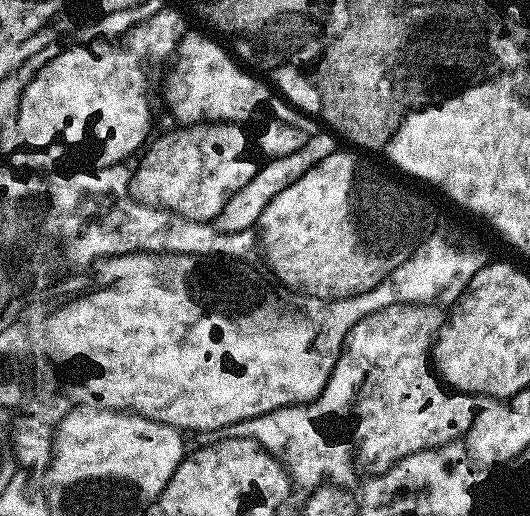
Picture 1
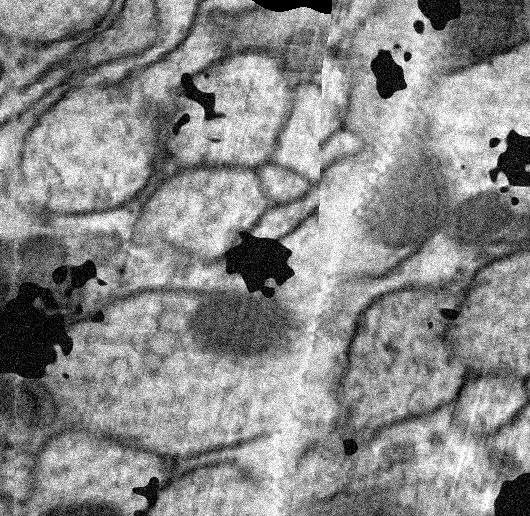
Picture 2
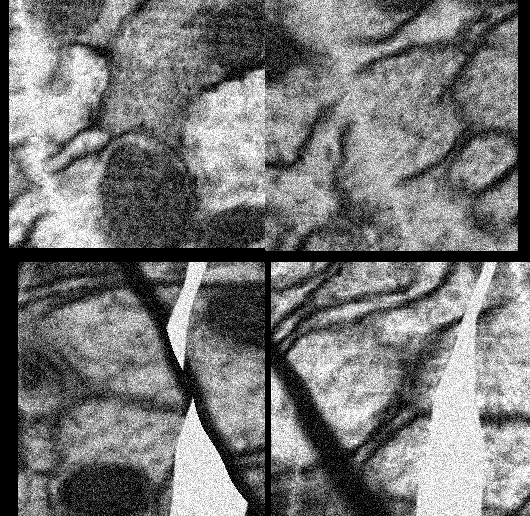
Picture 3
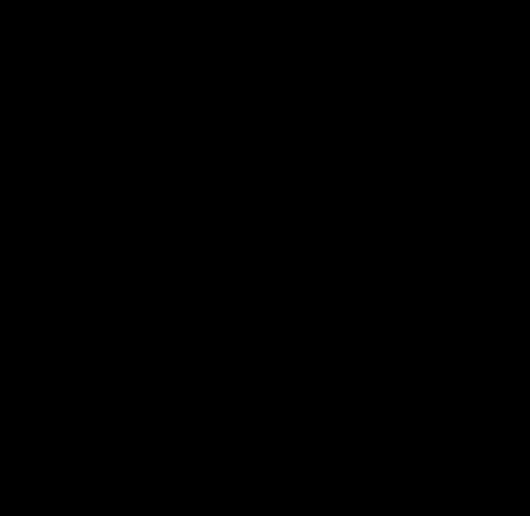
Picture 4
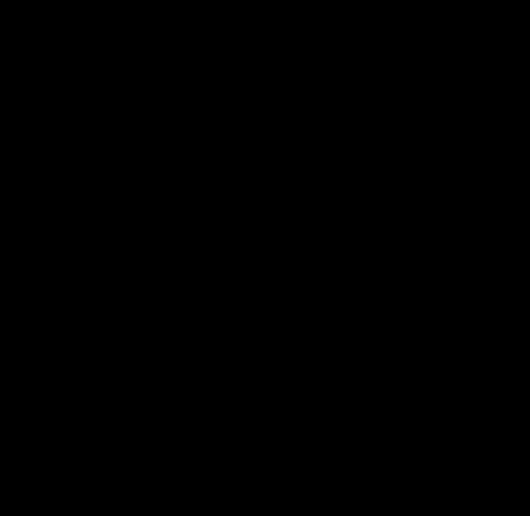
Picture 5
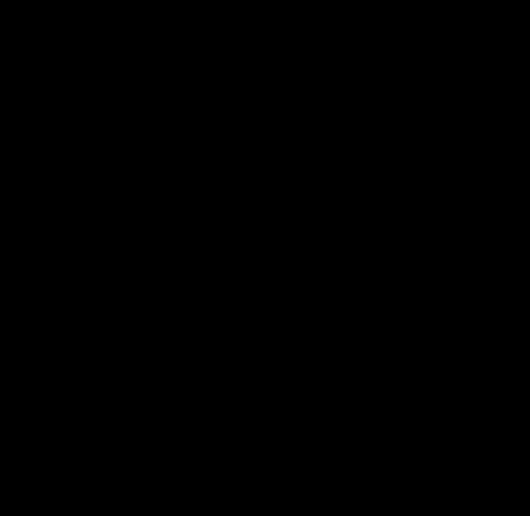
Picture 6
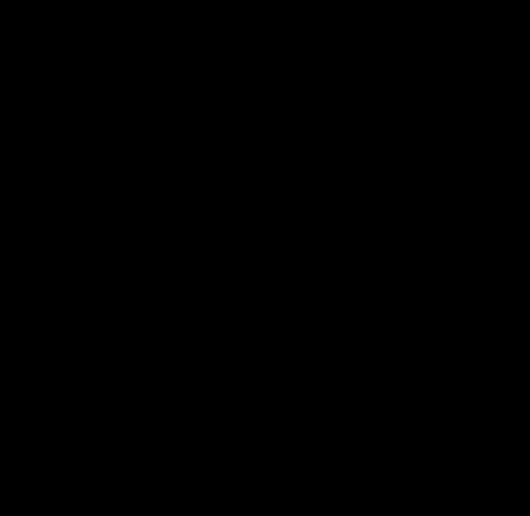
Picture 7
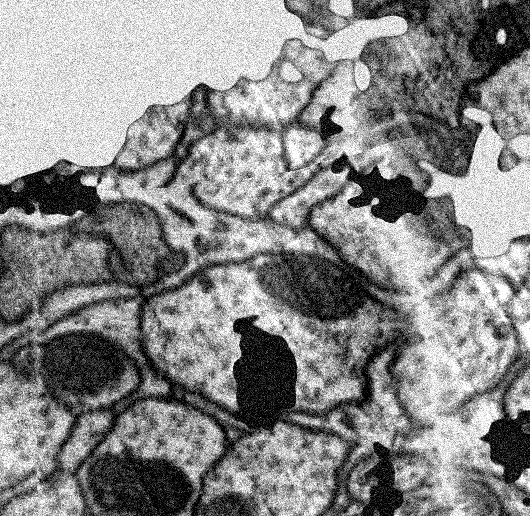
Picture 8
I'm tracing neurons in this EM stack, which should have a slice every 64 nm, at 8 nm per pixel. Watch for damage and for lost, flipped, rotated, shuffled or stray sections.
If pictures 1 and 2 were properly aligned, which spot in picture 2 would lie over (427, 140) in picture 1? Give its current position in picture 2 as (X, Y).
(460, 98)

